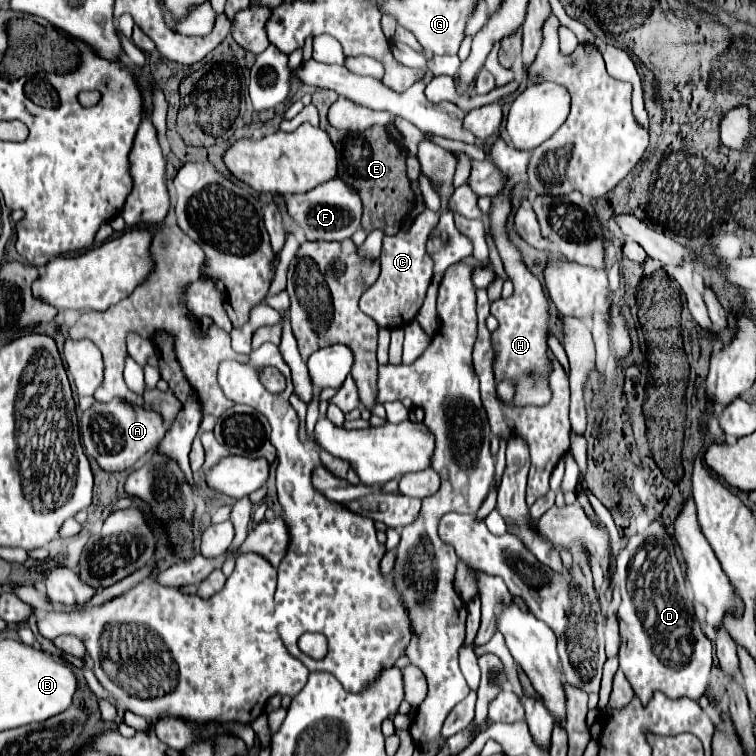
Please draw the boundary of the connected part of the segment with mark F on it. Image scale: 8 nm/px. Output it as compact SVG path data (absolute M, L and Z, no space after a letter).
M339 178L323 182L321 186L315 186L313 190L305 194L285 196L285 200L287 200L289 216L303 228L309 240L337 240L339 242L339 240L351 238L361 228L363 202L359 194Z

